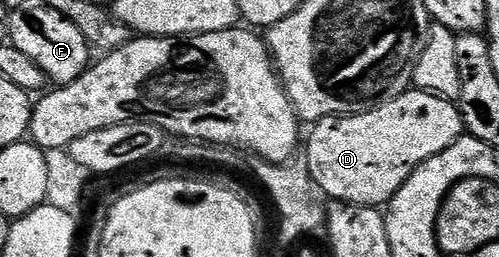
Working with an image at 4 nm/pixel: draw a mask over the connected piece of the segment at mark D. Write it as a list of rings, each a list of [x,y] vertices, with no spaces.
[[[417,89],[408,90],[400,97],[359,115],[324,117],[309,130],[310,140],[304,143],[304,166],[310,173],[313,186],[317,190],[319,187],[324,194],[331,195],[331,200],[339,203],[377,208],[389,204],[420,164],[436,157],[436,153],[444,153],[444,149],[448,149],[464,134],[462,114],[458,112],[457,102]]]

